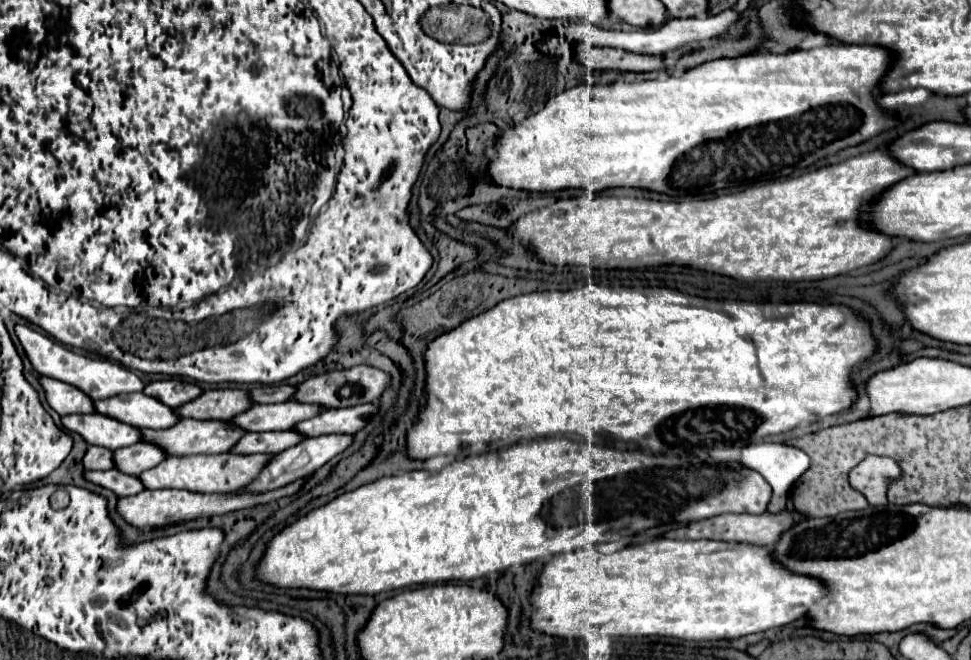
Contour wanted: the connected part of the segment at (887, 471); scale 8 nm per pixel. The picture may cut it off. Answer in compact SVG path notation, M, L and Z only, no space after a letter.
M866 457L850 471L850 485L860 491L870 505L886 505L888 485L900 477L900 467L888 457Z

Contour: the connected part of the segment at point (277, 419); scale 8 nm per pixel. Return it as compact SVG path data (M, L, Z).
M276 403L256 405L236 415L230 423L242 431L288 431L296 423L318 415L320 407L304 407L304 403Z

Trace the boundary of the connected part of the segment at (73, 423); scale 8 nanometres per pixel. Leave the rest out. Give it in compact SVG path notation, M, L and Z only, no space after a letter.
M100 413L66 415L62 417L62 425L66 427L66 431L80 435L88 445L106 447L110 451L140 441L140 431L136 427L116 423L116 419L108 419L106 415Z

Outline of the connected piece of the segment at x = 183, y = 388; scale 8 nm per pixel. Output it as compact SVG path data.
M164 379L164 381L154 381L144 387L144 393L148 397L158 399L160 403L176 409L192 399L196 399L202 391L194 383L184 383L178 379Z

